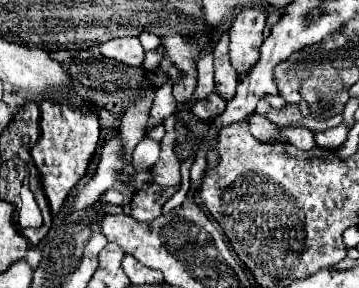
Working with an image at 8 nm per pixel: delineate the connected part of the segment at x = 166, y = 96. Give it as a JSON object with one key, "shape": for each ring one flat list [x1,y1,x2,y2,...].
{"shape":[[165,82,153,100,153,108,151,108,151,116,149,116,149,124,147,126,155,126,161,124,167,116,171,116,175,110,175,98,171,94,171,84]]}

